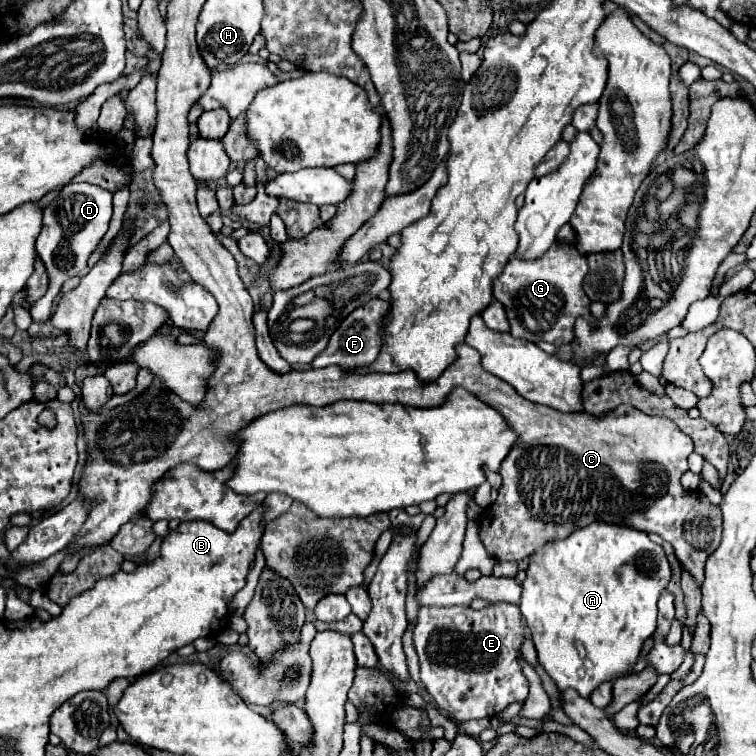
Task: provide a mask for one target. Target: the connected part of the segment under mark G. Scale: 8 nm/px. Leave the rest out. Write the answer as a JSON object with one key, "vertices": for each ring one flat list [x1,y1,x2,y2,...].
{"vertices":[[556,243,544,259,536,263,520,263,520,259,510,259,500,277,494,283,494,297,506,307,510,333,518,339,532,343,548,341,554,345,566,345,574,341,576,319,594,321,590,313,590,299,582,289,584,275,588,273,586,257,572,243]]}

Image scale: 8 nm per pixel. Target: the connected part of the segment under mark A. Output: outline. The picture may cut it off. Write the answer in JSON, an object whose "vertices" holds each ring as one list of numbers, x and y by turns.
{"vertices":[[590,523,580,531,572,531,566,539,538,549,530,557,522,583,520,611,532,633,538,663,556,681,558,689,564,691,572,687,582,697,590,697,600,683,628,675,640,659,644,641,656,631,656,603,668,581,670,563,662,545,656,545,646,533,630,527]]}

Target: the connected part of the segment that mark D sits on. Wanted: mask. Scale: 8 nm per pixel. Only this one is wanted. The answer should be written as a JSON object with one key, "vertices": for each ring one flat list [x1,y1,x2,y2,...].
{"vertices":[[70,183,60,191,60,195,50,205,46,205,44,227,36,239,36,253,48,271,50,289,42,299,38,299,30,307,32,321,46,323,50,319,52,301,60,293,62,283,86,269,90,253,98,247,100,239,108,231,110,217,112,217,112,193,100,185,90,183]]}

